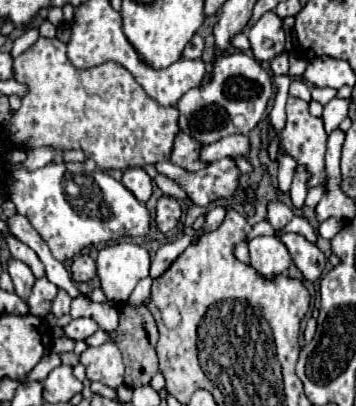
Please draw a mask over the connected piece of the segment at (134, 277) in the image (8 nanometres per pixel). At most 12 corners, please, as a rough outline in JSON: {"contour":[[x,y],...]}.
{"contour":[[133,242],[99,250],[97,274],[111,304],[149,276],[149,252]]}

